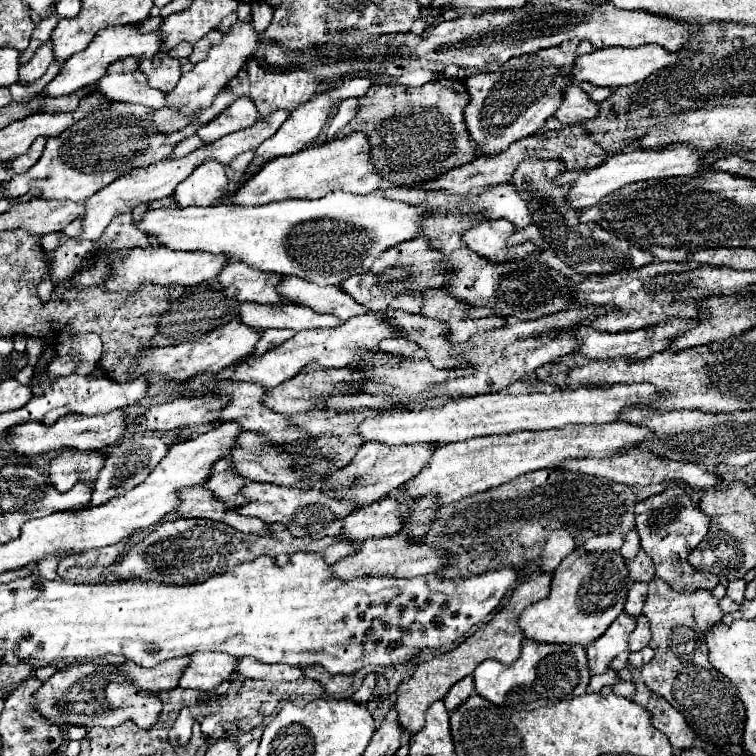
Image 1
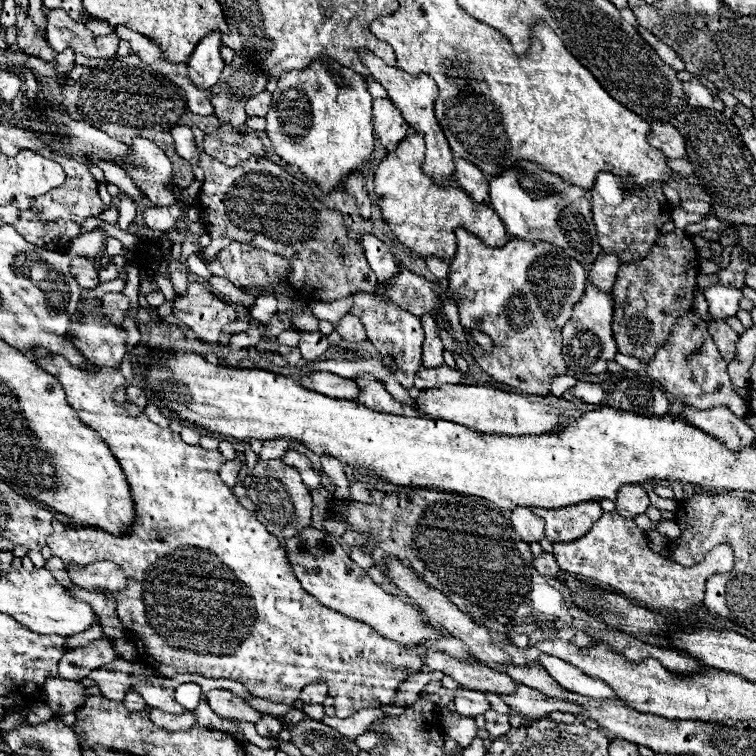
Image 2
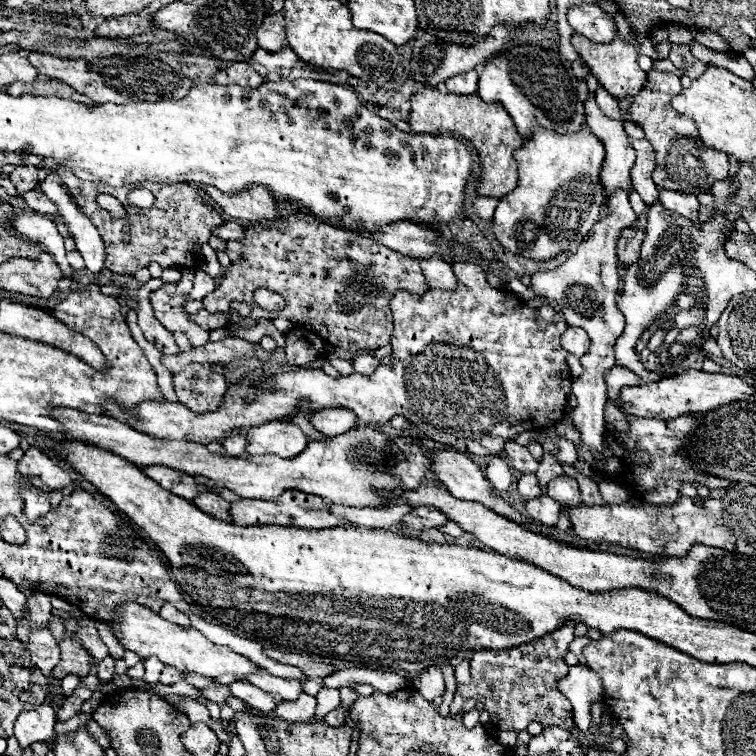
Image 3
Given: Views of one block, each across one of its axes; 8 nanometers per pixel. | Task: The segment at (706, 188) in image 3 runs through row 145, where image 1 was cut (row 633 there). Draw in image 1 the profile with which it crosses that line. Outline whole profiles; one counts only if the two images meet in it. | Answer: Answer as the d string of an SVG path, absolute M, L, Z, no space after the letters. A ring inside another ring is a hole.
M654 578L648 582L648 596L642 614L648 618L652 630L648 646L654 650L654 658L642 668L644 684L682 712L698 740L714 746L740 744L744 706L730 680L708 662L708 648L704 642L706 628L720 622L724 616L718 598L712 596L710 590L678 592L668 582Z

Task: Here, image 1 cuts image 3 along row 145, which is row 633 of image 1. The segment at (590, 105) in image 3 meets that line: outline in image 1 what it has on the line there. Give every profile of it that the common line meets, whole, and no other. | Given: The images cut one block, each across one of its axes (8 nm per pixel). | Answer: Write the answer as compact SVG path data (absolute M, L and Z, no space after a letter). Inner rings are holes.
M622 612L622 616L618 616L618 620L614 620L614 624L610 624L610 628L604 632L604 636L600 636L598 640L594 640L586 652L588 652L588 664L592 674L602 674L610 668L610 660L614 656L618 656L620 652L626 652L628 648L628 634L636 628L636 618L628 616L626 612Z

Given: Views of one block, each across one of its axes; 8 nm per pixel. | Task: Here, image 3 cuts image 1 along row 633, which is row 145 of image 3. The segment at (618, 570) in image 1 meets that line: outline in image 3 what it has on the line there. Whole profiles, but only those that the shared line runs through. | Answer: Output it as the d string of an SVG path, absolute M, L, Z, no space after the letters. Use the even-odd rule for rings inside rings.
M586 124L574 134L554 134L550 130L542 130L542 126L536 126L532 136L524 140L524 146L514 152L518 162L518 186L510 194L502 196L496 206L492 228L496 240L514 254L522 254L532 260L552 260L558 254L568 252L570 242L582 242L592 226L600 220L606 200L606 192L602 190L602 182L598 178L604 156L606 152L602 140Z

